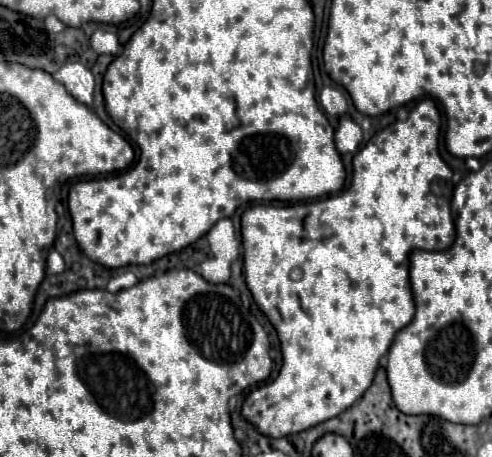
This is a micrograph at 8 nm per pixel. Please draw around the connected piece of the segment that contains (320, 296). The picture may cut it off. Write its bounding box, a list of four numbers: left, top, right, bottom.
[242,98,454,438]

